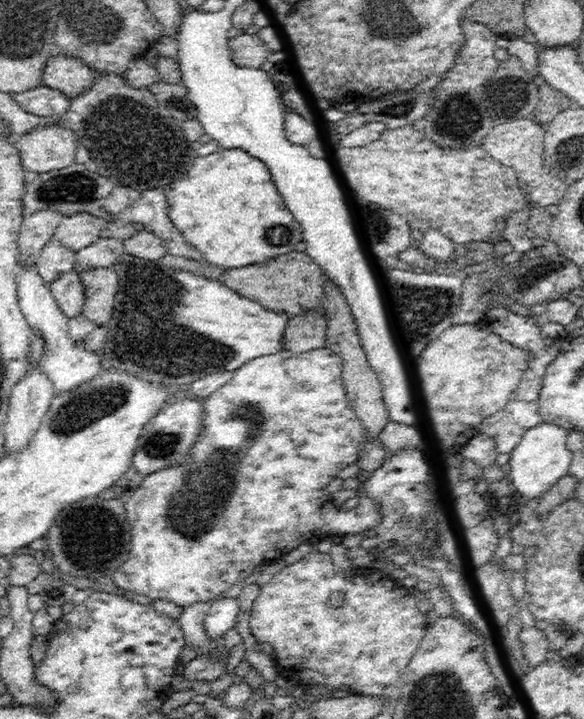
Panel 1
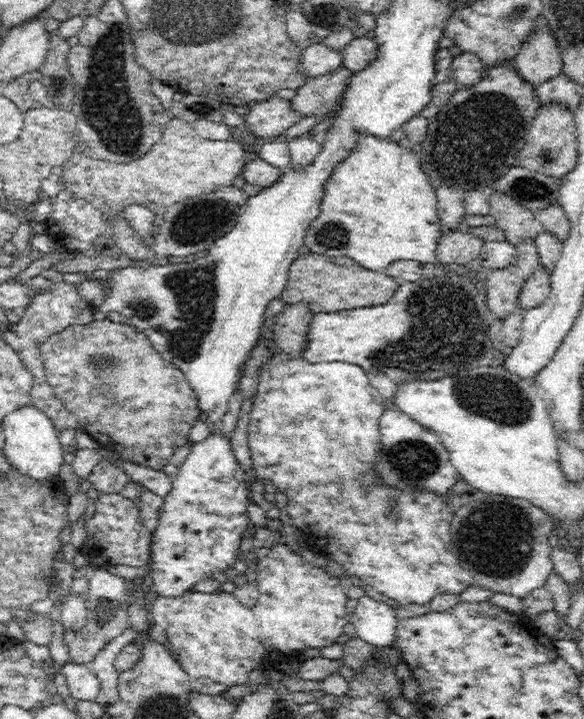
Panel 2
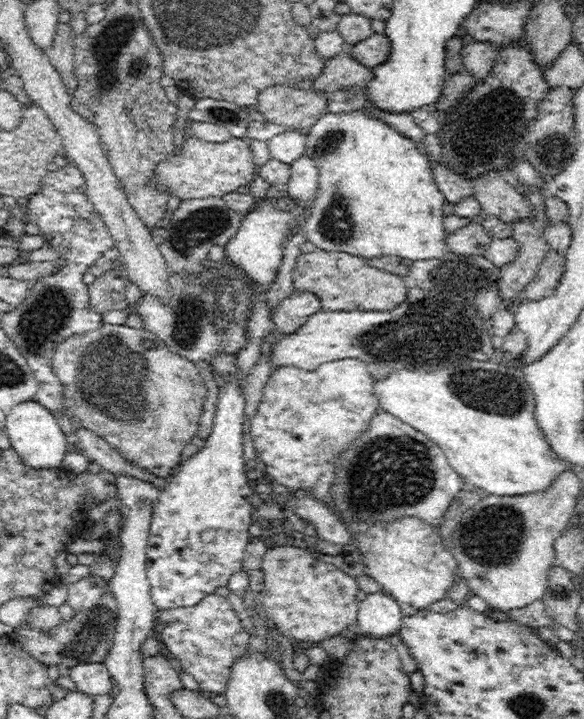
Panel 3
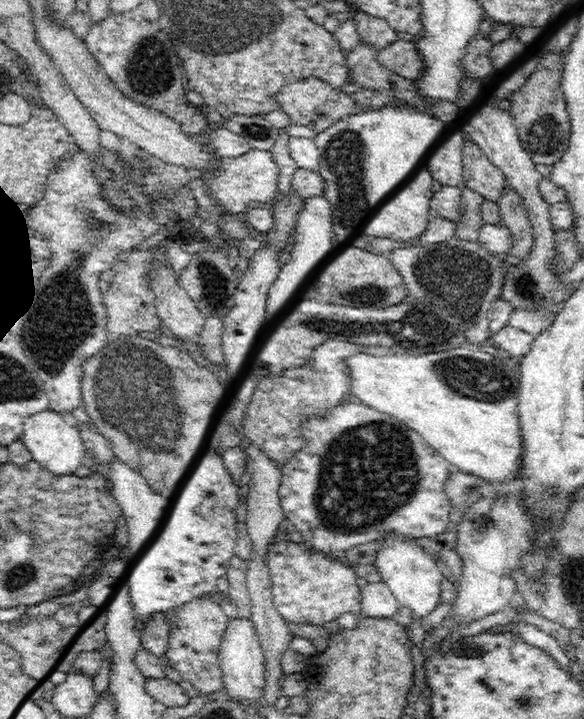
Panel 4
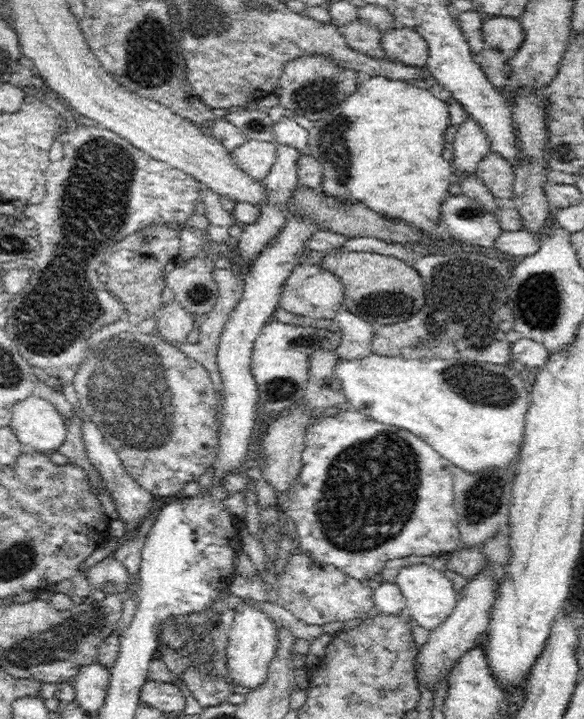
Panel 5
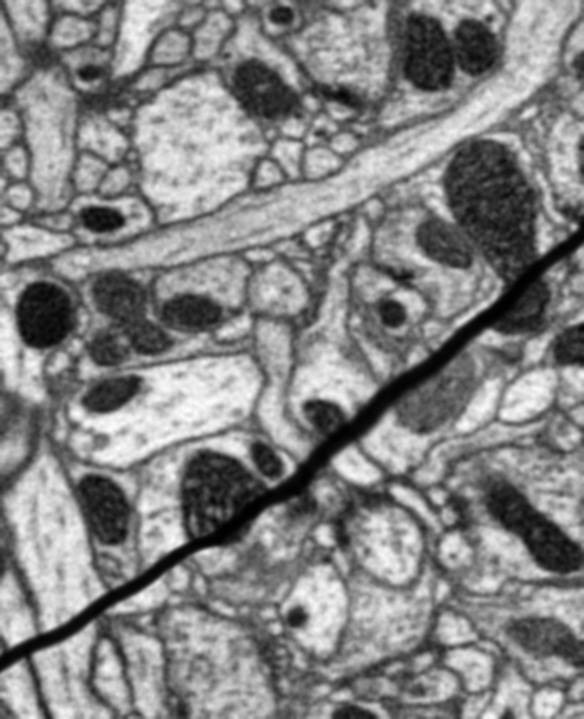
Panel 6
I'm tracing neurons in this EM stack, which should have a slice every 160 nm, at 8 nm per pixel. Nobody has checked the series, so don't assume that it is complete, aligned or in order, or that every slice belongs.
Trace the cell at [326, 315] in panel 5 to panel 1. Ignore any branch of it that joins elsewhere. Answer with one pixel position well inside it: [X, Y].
[303, 333]

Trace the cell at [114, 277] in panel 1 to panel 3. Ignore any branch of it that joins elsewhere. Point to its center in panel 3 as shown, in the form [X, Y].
[513, 278]

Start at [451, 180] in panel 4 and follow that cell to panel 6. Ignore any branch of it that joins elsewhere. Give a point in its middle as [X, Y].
[94, 134]

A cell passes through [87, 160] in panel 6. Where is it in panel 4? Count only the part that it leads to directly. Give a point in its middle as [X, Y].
[478, 174]

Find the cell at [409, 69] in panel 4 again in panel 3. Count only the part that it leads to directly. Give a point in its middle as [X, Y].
[373, 52]

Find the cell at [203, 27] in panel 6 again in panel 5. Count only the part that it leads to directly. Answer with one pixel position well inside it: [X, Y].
[362, 36]

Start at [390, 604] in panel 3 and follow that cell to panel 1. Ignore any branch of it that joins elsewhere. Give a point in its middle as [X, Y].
[222, 616]

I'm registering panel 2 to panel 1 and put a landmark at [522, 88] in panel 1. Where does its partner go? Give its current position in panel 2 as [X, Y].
[48, 82]

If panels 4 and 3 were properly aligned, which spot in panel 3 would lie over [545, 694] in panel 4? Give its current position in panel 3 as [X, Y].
[550, 698]

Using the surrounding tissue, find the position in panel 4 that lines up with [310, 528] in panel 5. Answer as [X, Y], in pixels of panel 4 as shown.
[300, 520]

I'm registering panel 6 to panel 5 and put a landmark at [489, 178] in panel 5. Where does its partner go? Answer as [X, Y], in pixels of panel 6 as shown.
[97, 182]

